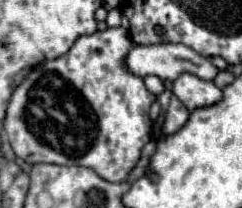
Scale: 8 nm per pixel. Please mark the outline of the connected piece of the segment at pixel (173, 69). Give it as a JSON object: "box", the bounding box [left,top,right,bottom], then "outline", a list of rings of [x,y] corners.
{"box":[126,44,218,82],"outline":[[[136,44],[126,54],[126,70],[144,78],[158,76],[160,80],[172,82],[182,72],[190,72],[202,80],[212,80],[218,70],[212,62],[184,44]]]}

